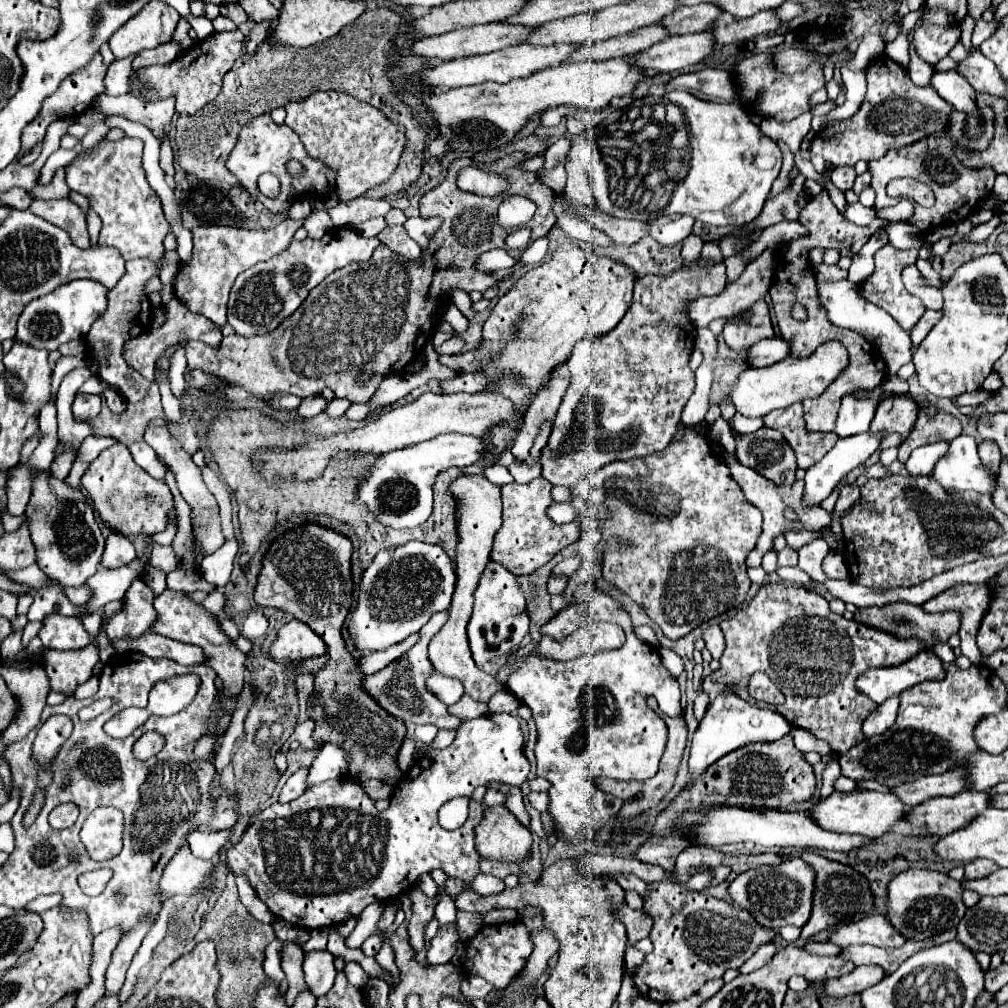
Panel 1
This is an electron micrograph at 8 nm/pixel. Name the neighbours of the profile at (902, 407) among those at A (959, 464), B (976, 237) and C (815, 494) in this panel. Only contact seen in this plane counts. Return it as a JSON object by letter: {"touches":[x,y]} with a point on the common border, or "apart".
{"A":"apart","B":"apart","C":{"touches":[876,433]}}

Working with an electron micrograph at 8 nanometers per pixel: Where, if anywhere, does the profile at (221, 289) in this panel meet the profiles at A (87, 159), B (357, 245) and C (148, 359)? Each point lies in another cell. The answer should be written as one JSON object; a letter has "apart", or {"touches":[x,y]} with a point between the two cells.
{"A":{"touches":[176,274]},"B":{"touches":[248,268]},"C":{"touches":[192,310]}}

